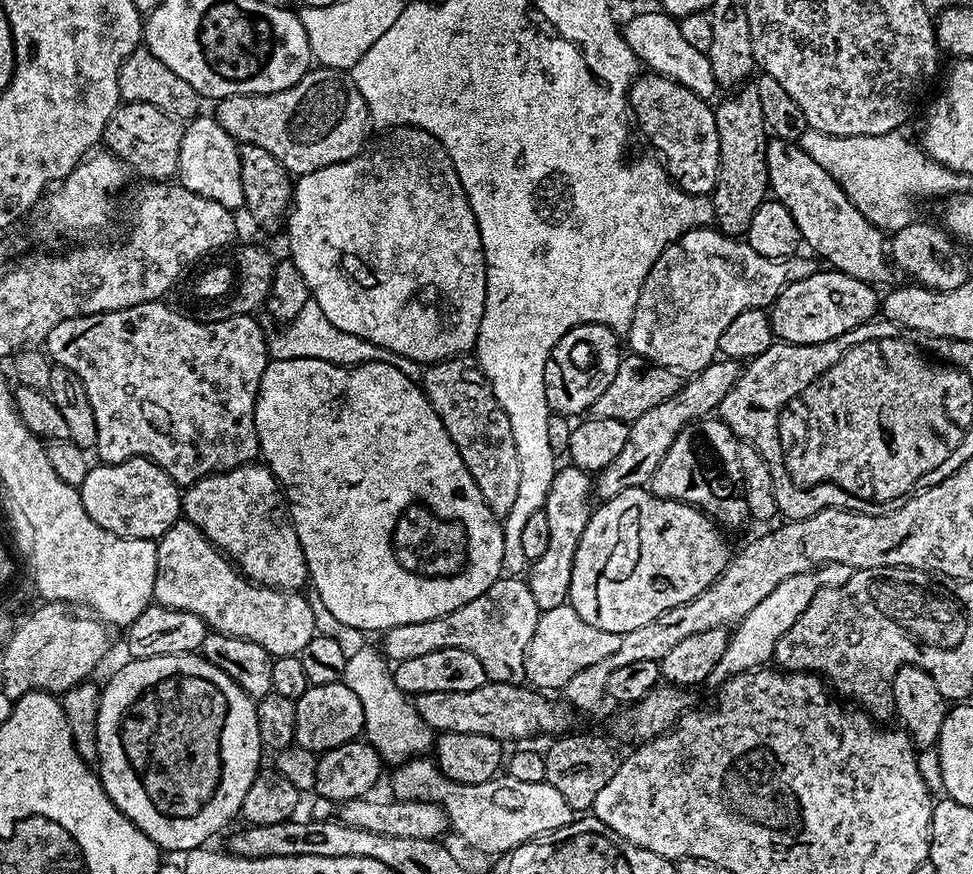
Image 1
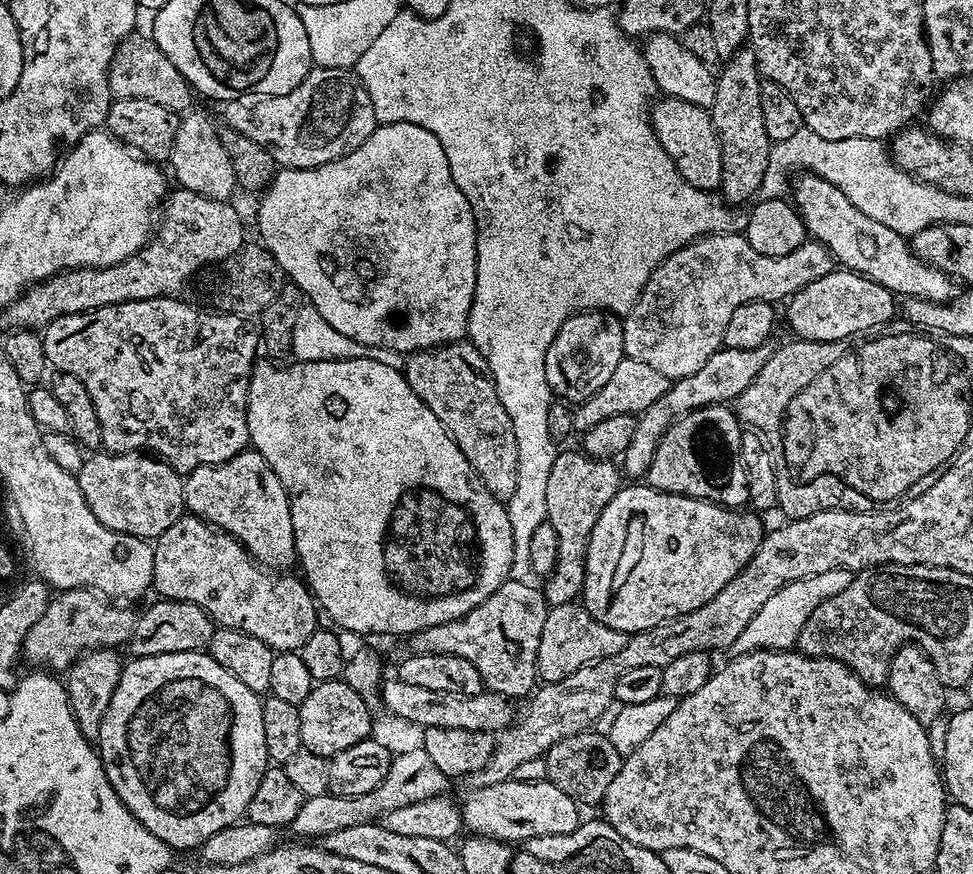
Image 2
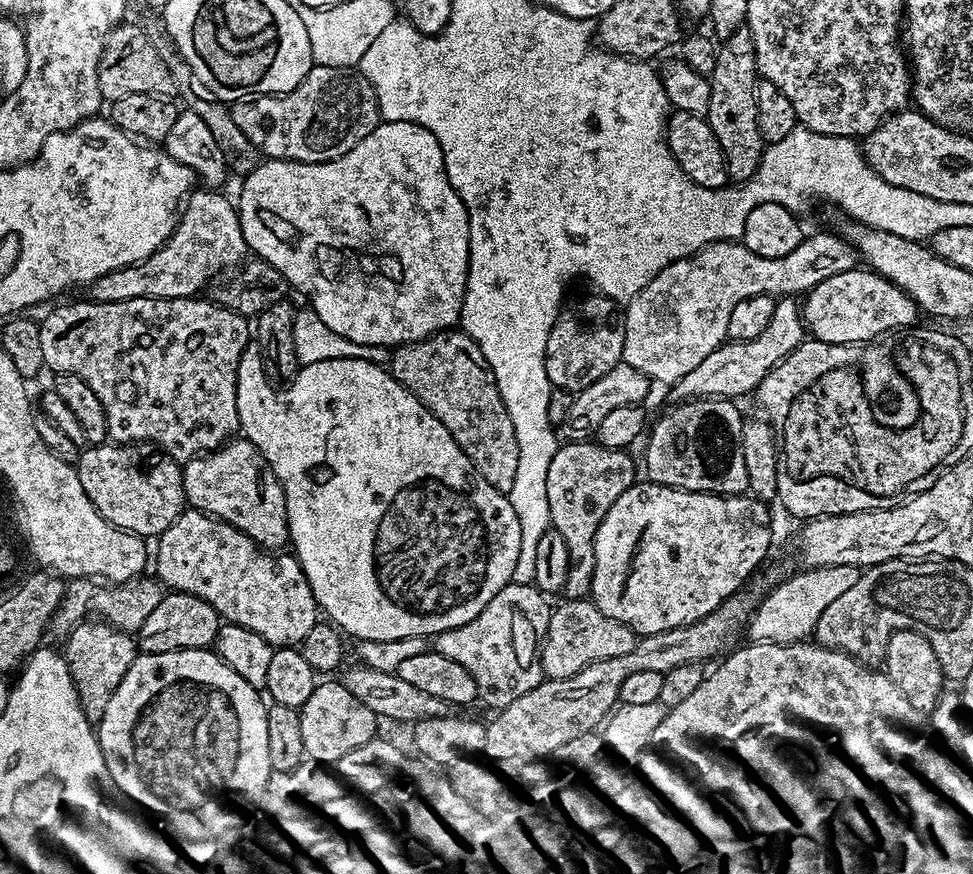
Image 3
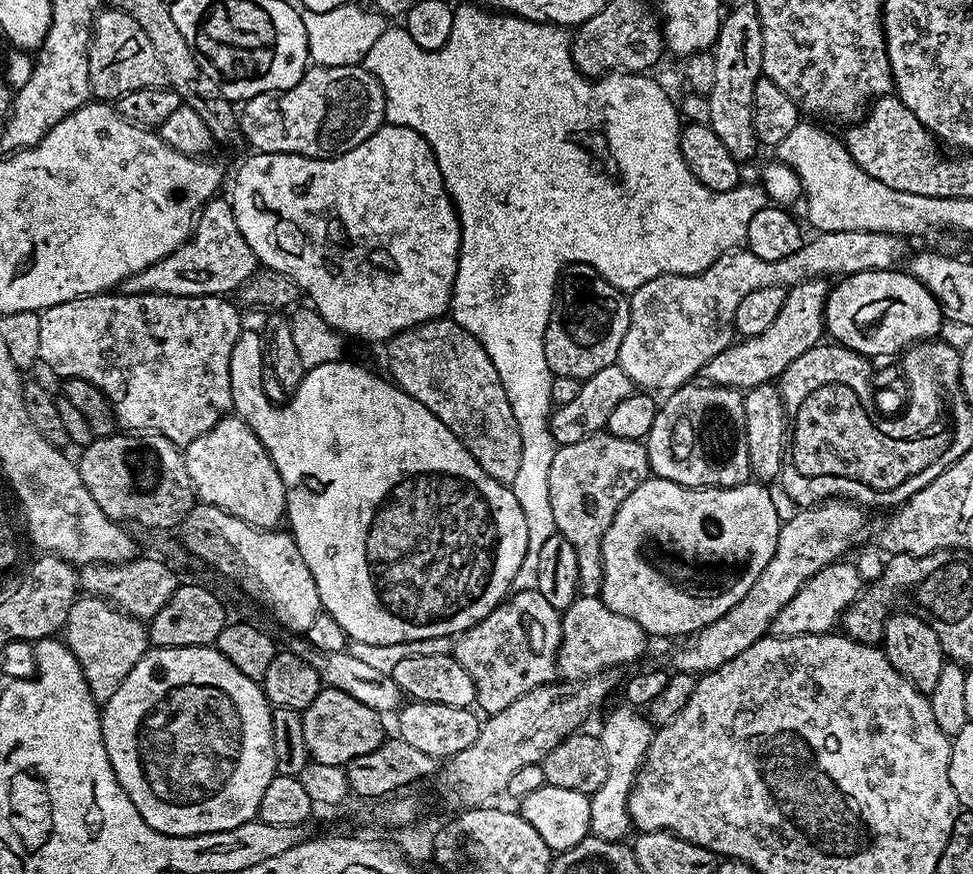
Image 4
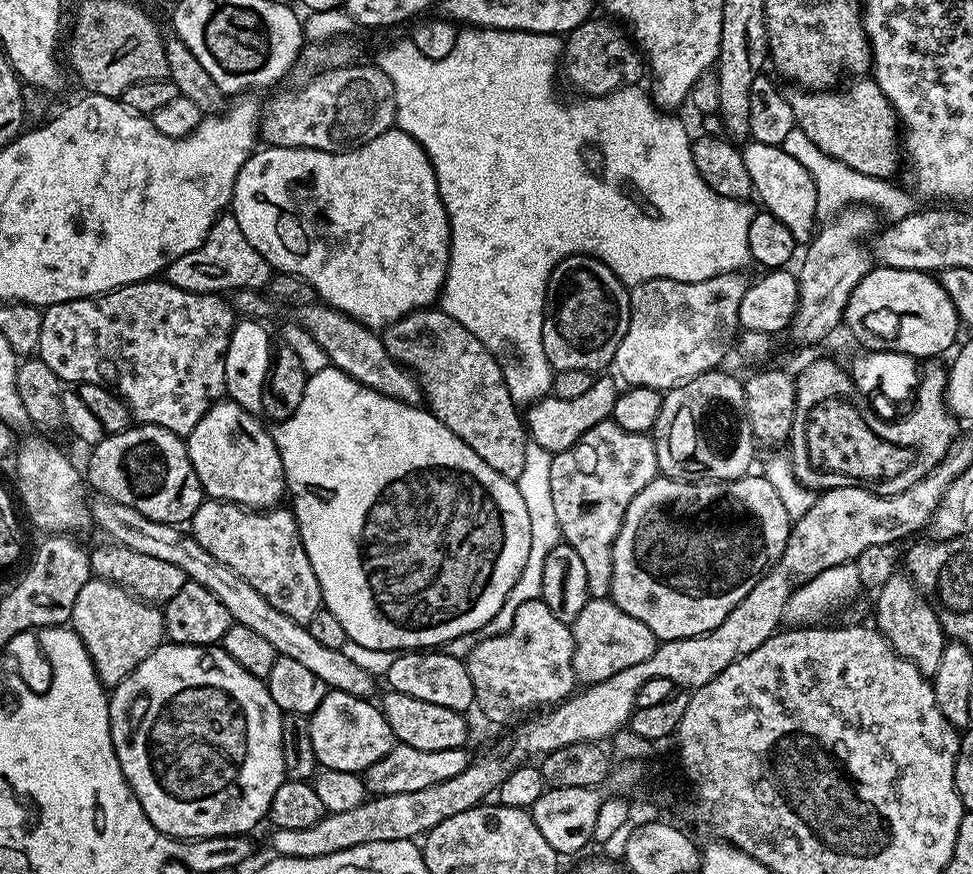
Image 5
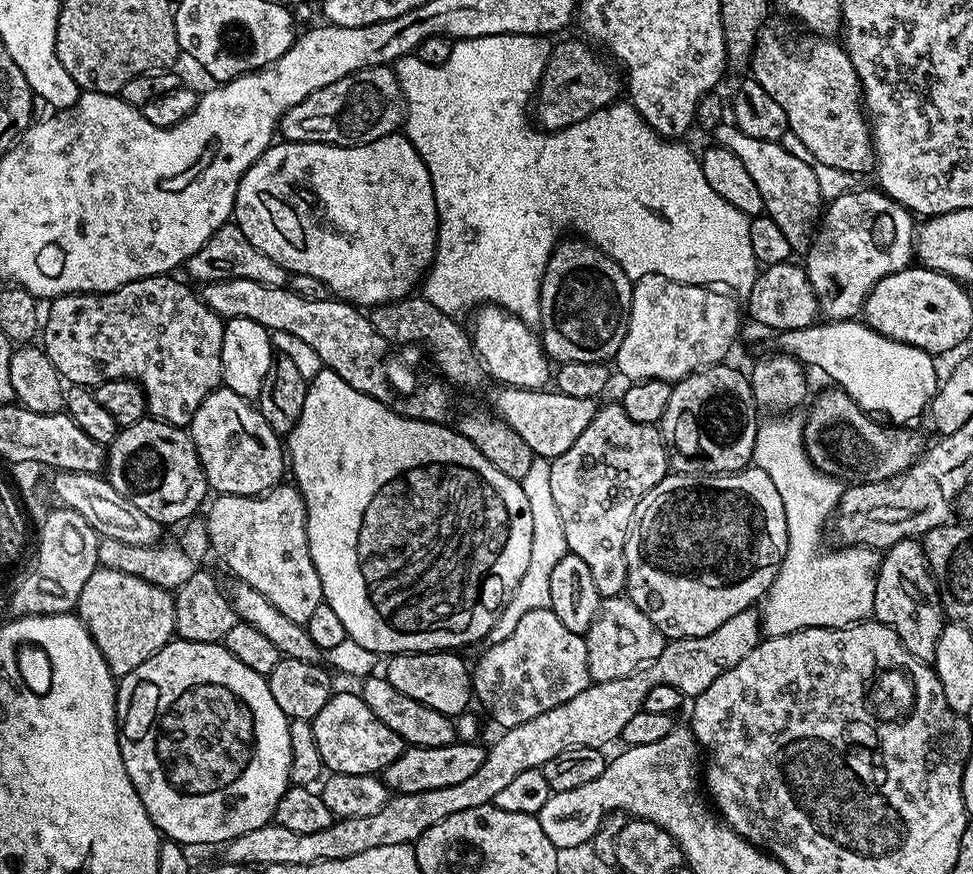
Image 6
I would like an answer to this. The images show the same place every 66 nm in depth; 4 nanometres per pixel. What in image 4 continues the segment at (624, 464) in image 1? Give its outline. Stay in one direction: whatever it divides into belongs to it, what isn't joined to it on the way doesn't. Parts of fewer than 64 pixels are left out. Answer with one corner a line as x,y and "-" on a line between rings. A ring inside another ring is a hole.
824,278
803,280
802,283
787,289
782,310
778,310
778,318
774,318
774,322
770,322
770,326
766,326
762,334
737,339
726,350
722,350
722,354
714,354
714,358
706,362
703,379
709,384
737,390
747,390
779,381
786,366
790,366
794,358
802,358
806,350
821,343
826,332
824,304
828,300
829,291
829,281

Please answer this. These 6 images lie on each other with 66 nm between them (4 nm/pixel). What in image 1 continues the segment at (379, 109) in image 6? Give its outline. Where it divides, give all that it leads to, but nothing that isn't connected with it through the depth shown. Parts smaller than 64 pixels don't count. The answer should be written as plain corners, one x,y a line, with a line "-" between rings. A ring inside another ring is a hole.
313,67
294,86
261,96
227,96
215,105
216,121
240,144
262,146
290,174
322,170
359,156
370,129
368,107
343,71

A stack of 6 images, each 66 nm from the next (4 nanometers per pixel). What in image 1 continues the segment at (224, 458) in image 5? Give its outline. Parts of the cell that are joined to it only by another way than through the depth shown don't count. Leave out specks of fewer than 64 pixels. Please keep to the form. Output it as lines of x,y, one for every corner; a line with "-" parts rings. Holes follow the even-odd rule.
253,462
243,464
241,468
232,468
229,472
214,472
187,485
182,492
182,516
193,523
213,547
227,553
251,583
261,588
276,588
279,592
294,592
309,583
306,558
286,511
282,489
271,470
263,463

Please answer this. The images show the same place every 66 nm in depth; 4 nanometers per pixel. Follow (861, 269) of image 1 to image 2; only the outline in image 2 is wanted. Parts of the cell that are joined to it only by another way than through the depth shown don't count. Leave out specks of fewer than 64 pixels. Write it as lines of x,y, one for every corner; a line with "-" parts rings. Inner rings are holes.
811,174
797,175
790,188
790,200
802,218
805,233
815,243
826,246
826,250
830,250
833,261
841,269
857,272
860,276
878,282
878,286
886,286
886,290
890,290
897,298
922,298
930,302
945,304
947,300
953,300
957,296
957,281
942,274
942,270
922,262
922,258
918,258
912,252
912,245
905,236
898,234
898,230
890,230
890,226
882,226
882,222
862,214
862,210
858,210
858,206
854,206
854,202
850,202
850,198
846,198
846,194
838,190
838,186
826,182
826,178

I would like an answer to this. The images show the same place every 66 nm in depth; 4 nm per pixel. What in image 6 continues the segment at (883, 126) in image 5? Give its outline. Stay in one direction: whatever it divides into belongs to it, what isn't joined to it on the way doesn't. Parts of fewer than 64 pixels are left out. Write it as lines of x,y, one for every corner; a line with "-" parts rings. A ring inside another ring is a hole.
765,30
760,33
756,49
752,52
750,76
758,82
758,86
762,86
762,90
766,90
766,94
770,94
770,98
774,98
774,102
778,102
778,106
782,106
788,131
802,141
802,146
806,146
806,150
810,150
822,166
834,166
834,170
849,174
871,173
876,167
876,149
872,142
870,120
862,103
860,79
848,53
839,43
834,43
833,39
810,34
801,44
791,44
778,33

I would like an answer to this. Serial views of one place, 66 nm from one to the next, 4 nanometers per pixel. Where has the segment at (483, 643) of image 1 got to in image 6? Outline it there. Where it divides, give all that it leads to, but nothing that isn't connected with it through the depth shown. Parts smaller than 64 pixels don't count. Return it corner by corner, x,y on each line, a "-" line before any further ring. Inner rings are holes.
549,607
522,616
510,638
488,644
480,661
471,669
475,699
492,715
501,729
522,726
562,702
570,702
574,694
586,690
590,683
586,662
586,642
581,633
566,630

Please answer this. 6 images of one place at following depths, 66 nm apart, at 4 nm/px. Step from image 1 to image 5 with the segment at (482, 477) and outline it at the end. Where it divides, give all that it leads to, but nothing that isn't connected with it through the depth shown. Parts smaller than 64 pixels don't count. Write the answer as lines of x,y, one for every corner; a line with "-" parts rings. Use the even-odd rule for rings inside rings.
436,306
420,308
417,312
411,312
402,318
398,318
398,322
389,324
387,328
383,329
382,339
388,351
388,356
394,358
397,364
403,366
411,375
419,380
420,391
432,415
437,416
452,431
452,435
462,438
462,442
466,442
466,446
470,446
470,450
474,450
474,454
478,454
478,458
482,458
482,462
486,462
486,466
498,470
498,474
508,477
510,480
518,479
524,467
529,463
528,448
530,449
530,437
526,431
526,424
522,419
521,413
520,416
516,413
519,412
518,406
512,401
510,390
504,385
504,369
501,361
496,361
499,359
497,359
491,350
482,342
478,342
478,338
474,338
474,334
470,334
470,330
466,330
466,326
462,326
462,322
454,322
454,318
450,318
450,314
441,312
439,307

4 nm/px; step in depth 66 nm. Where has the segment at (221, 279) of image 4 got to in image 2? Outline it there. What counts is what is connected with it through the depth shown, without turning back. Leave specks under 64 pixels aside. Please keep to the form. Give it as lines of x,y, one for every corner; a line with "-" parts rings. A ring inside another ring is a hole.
177,187
167,193
162,204
164,217
159,217
158,227
154,235
144,247
139,248
130,258
126,258
117,264
111,264
108,268
71,268
68,272
59,272
48,280
42,280
33,284
23,294
16,296
6,308
2,315
12,330
43,330
50,322
54,322
59,316
66,314
78,314
89,312
102,306
121,304
127,300
149,300
159,296
172,296
199,268
207,264
216,264
227,256
235,257
246,243
244,237
244,224
240,221
238,213
232,209
231,203
206,198
202,194
194,194
190,190

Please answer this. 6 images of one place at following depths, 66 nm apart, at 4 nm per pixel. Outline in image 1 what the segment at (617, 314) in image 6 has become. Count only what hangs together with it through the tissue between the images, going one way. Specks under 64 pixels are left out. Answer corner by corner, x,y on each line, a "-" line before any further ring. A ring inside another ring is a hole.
601,324
574,326
569,332
562,334
562,338
546,358
543,403
545,400
552,407
551,411
561,416
583,417
592,409
594,402
598,402
600,395
606,391
606,386
610,386
614,374
618,374
622,359
620,344
622,348
621,337

